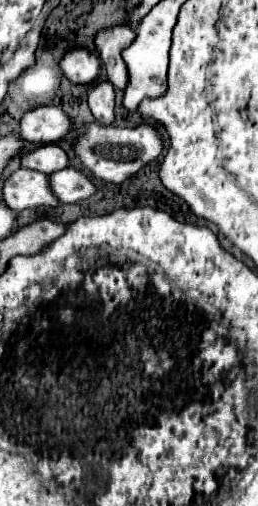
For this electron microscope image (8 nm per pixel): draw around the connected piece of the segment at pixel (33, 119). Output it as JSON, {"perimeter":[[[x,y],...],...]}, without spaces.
{"perimeter":[[[41,105],[23,113],[19,127],[21,137],[29,143],[57,143],[69,131],[69,117],[55,105]]]}

